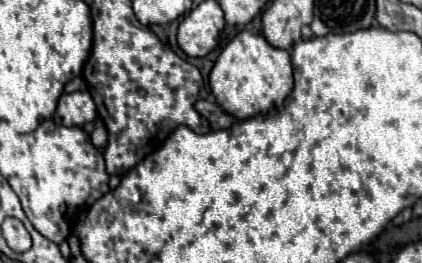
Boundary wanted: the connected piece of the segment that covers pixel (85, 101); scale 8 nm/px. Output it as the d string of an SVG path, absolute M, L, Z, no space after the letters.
M76 91L76 93L64 93L58 101L58 109L54 113L56 123L72 127L72 125L84 125L88 121L96 119L96 105L88 91Z

